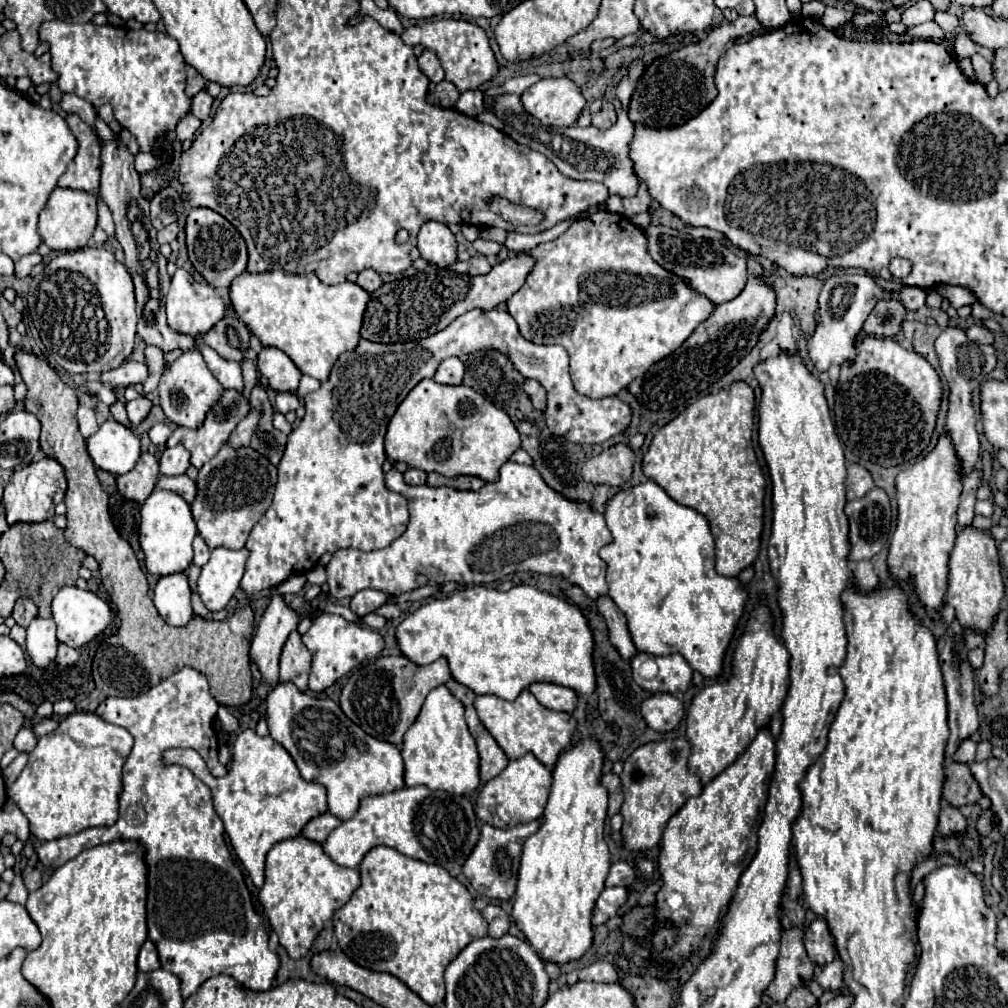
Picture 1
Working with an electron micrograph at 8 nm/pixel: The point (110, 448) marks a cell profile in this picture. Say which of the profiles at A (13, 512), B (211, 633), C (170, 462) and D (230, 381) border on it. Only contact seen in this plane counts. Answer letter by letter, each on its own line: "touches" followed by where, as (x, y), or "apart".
A: apart
B: touches (89, 455)
C: apart
D: apart

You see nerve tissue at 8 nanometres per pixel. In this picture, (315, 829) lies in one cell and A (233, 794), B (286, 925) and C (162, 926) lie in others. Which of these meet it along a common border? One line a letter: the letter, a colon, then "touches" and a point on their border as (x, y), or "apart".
A: touches (310, 820)
B: touches (311, 840)
C: apart

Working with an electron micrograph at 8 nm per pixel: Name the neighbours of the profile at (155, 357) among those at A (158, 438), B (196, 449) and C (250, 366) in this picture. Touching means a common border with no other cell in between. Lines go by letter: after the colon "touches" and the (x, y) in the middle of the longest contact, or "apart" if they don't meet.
A: apart
B: apart
C: apart

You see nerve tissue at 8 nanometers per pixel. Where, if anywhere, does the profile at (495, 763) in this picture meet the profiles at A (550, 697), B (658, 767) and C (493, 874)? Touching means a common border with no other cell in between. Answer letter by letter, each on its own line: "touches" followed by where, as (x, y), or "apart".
A: apart
B: apart
C: apart

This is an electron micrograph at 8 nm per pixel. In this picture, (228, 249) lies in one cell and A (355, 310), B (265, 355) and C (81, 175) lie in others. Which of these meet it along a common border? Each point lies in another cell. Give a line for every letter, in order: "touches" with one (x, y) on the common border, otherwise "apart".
A: touches (235, 278)
B: apart
C: apart

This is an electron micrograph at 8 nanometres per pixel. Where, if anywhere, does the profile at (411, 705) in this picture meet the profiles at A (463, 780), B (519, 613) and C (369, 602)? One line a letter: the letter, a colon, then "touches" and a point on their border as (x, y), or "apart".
A: touches (420, 712)
B: touches (429, 664)
C: apart

